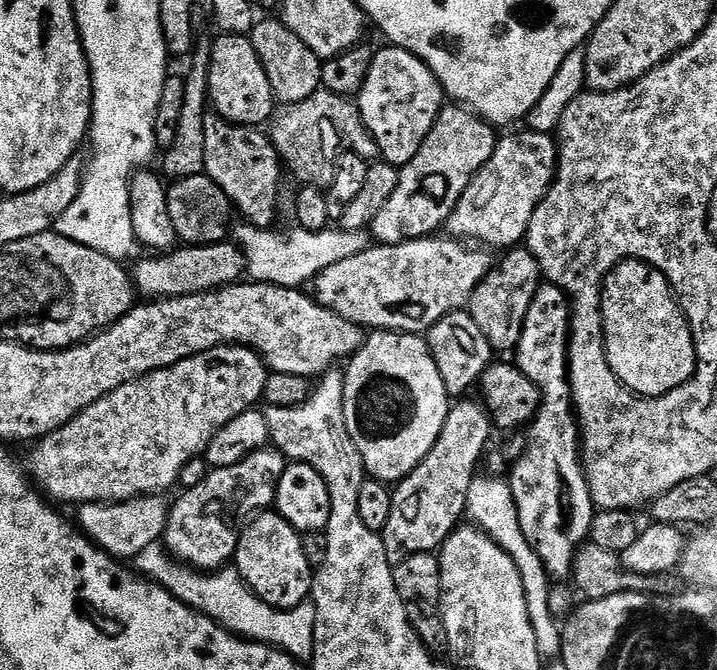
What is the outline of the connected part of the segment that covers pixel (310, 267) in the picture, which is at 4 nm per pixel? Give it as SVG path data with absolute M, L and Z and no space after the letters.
M294 226L290 234L276 234L273 229L247 227L248 234L242 248L246 253L247 275L260 284L274 284L279 288L300 288L304 282L315 279L317 273L328 269L335 262L345 261L355 254L366 251L372 244L367 230L332 230L325 228L310 232Z

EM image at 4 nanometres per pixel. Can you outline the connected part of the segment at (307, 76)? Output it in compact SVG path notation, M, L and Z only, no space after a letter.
M257 19L256 25L251 30L250 39L266 70L266 78L270 78L273 97L281 105L293 106L292 104L300 104L303 100L310 99L316 91L321 91L322 61L314 54L314 50L310 50L310 46L306 46L306 42L302 42L302 38L298 38L298 34L287 28L283 19L275 19Z

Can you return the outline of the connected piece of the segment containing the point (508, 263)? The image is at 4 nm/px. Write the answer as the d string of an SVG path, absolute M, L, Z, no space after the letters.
M516 246L503 253L504 261L497 263L483 282L472 292L470 314L486 334L493 349L515 349L523 332L527 311L542 285L542 273L539 262L533 258L527 247Z

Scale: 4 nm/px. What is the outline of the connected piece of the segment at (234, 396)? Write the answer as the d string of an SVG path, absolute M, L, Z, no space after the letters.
M220 344L199 352L197 356L179 360L169 368L149 372L133 383L114 389L110 395L103 396L78 413L69 424L63 424L49 436L43 437L35 445L31 475L34 480L36 475L35 483L49 497L52 495L53 501L61 500L73 506L167 493L167 488L174 487L176 479L183 474L184 467L199 452L206 451L208 443L216 440L231 420L261 403L269 375L269 369L260 355L243 344Z

